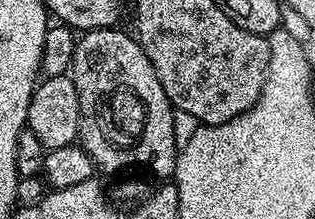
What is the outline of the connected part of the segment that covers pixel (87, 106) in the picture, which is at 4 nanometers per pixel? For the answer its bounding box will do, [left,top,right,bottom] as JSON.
[71,27,177,178]

